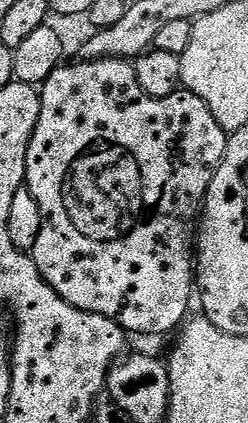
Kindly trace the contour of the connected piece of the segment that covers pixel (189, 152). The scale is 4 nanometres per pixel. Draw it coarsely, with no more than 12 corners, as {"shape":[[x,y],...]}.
{"shape":[[126,59],[59,66],[29,254],[132,336],[189,315],[229,135]]}

